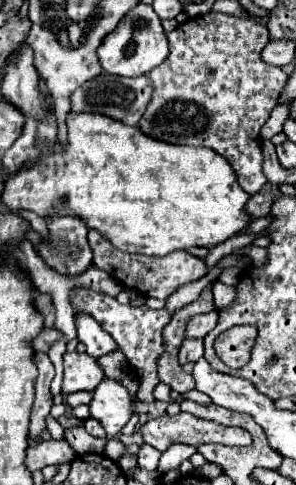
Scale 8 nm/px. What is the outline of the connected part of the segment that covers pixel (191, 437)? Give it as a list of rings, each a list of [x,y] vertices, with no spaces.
[[[180,412],[178,416],[160,416],[142,426],[144,442],[164,452],[170,444],[183,443],[198,447],[202,444],[216,443],[227,446],[248,446],[248,431],[240,427],[222,426],[218,422],[210,422],[204,418],[198,418],[194,414]]]

